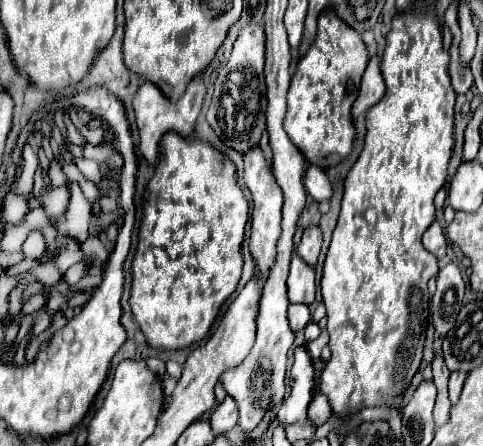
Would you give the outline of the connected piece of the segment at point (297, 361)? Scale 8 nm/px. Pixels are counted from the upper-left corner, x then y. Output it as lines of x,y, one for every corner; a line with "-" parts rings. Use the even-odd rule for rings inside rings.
304,347
294,349
294,365
292,365
292,391
290,397
278,409
278,421
282,425
298,423
306,417
308,405
312,401
312,387
314,387
314,367
310,355

